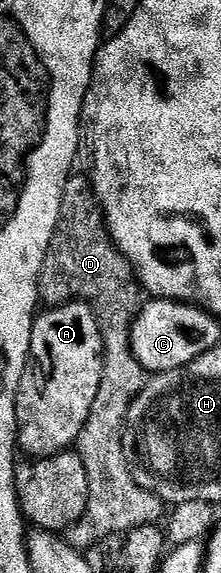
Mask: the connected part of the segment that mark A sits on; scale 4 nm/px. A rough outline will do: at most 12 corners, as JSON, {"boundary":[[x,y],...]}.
{"boundary":[[80,301],[33,320],[17,446],[76,444],[101,393],[105,339]]}

